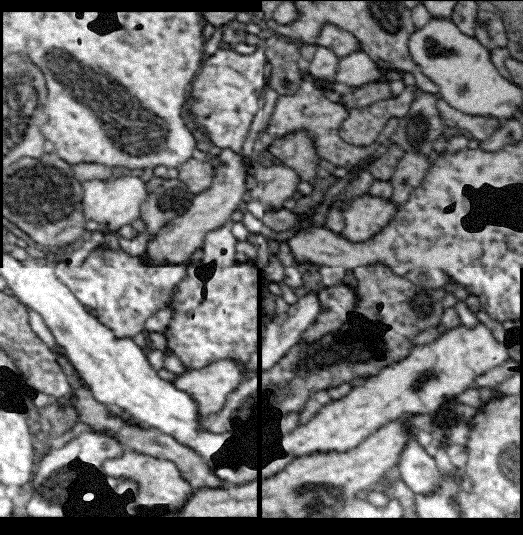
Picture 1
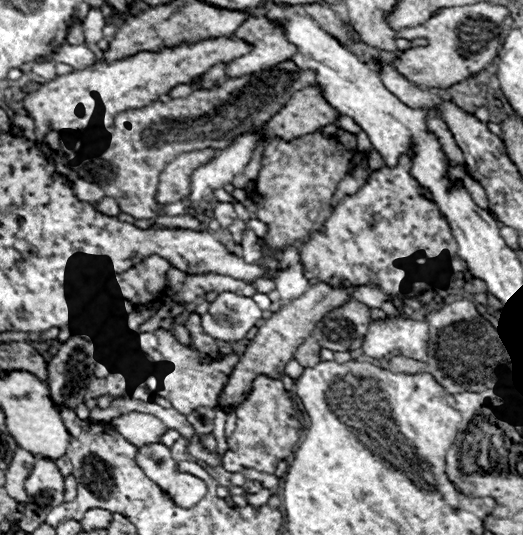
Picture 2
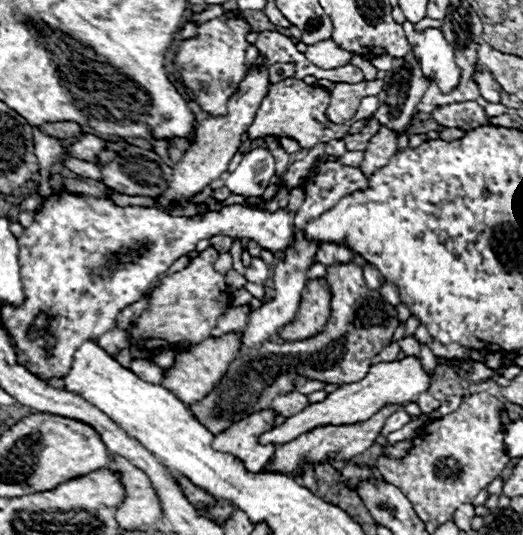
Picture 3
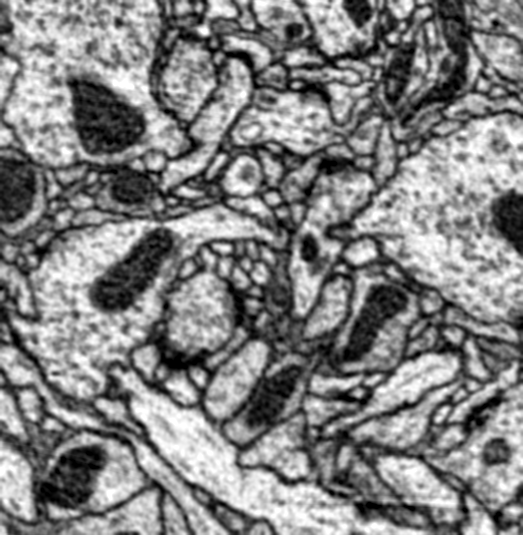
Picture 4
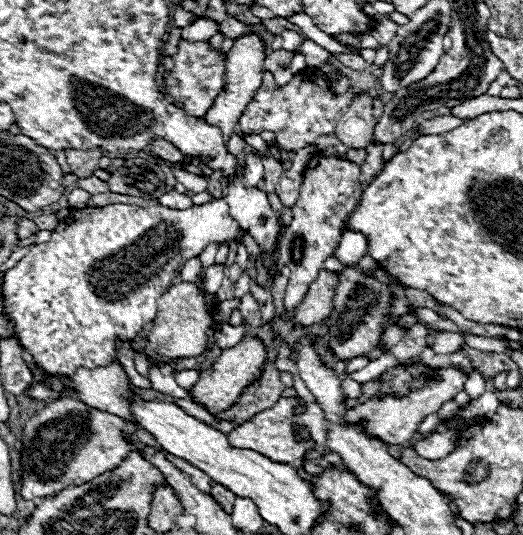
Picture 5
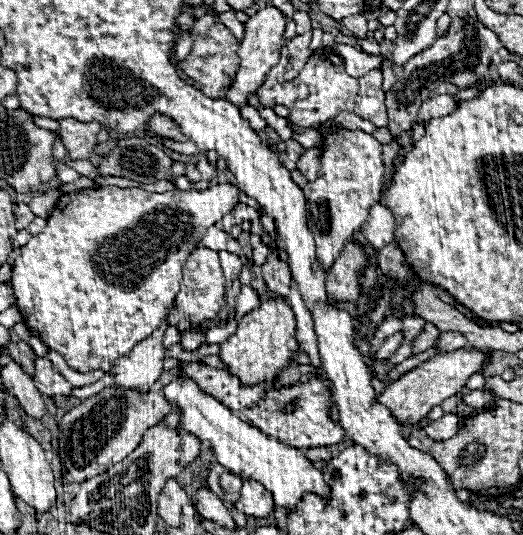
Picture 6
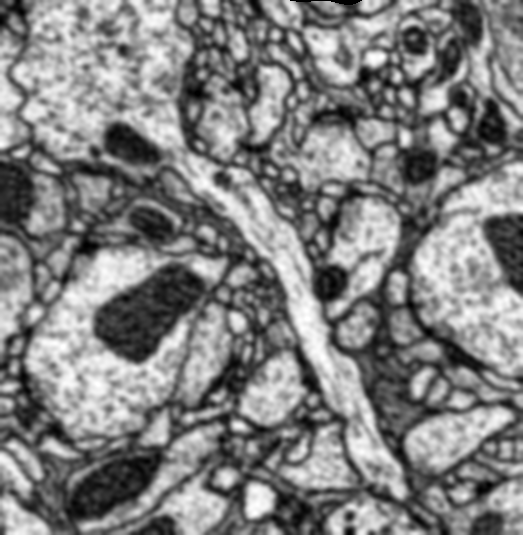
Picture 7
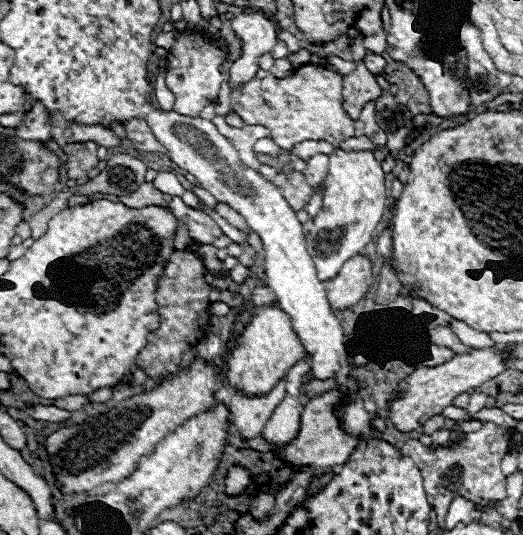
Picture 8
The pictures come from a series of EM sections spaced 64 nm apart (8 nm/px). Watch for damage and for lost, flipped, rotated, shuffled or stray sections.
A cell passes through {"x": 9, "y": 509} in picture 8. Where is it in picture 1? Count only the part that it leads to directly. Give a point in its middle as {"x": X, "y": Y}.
{"x": 12, "y": 446}

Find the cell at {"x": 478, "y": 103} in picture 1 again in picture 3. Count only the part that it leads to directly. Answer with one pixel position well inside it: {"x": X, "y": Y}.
{"x": 438, "y": 60}

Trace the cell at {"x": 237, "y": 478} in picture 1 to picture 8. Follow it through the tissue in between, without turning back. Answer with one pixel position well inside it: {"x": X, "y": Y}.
{"x": 324, "y": 442}

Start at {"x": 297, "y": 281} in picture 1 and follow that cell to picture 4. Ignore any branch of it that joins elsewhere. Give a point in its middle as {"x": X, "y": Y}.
{"x": 262, "y": 275}

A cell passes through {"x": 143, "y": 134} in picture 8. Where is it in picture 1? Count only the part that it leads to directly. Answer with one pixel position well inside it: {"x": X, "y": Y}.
{"x": 198, "y": 174}

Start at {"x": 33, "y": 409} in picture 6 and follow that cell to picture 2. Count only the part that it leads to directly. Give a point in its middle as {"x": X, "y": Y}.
{"x": 522, "y": 147}

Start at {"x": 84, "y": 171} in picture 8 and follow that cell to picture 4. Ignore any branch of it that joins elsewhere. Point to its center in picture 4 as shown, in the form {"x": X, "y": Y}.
{"x": 67, "y": 177}

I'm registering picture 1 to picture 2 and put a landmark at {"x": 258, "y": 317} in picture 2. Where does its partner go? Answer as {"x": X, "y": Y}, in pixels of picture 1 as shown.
{"x": 250, "y": 203}

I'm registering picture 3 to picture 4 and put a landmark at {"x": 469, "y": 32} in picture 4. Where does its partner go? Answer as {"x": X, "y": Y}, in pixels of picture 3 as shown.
{"x": 477, "y": 44}

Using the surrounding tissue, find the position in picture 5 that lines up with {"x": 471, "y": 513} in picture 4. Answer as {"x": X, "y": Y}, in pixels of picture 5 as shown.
{"x": 454, "y": 529}

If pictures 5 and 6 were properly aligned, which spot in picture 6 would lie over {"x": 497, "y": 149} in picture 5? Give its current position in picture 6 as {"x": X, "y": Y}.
{"x": 510, "y": 133}

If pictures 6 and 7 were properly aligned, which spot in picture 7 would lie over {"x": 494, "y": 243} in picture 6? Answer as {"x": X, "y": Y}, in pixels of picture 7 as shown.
{"x": 507, "y": 302}

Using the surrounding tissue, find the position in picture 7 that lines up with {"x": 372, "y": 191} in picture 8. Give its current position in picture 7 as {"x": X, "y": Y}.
{"x": 391, "y": 234}

